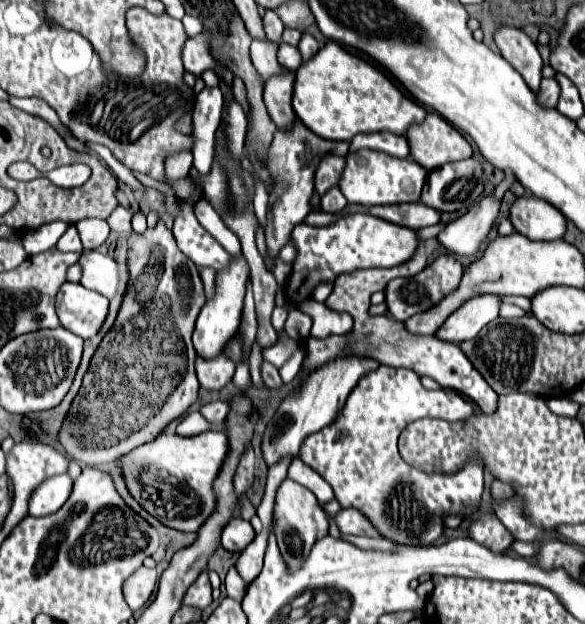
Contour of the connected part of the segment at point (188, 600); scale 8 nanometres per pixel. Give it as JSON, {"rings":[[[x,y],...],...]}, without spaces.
{"rings":[[[203,570],[199,574],[199,578],[195,580],[195,584],[187,590],[183,604],[187,606],[195,606],[195,608],[205,608],[211,604],[211,582],[207,576],[207,570]]]}

